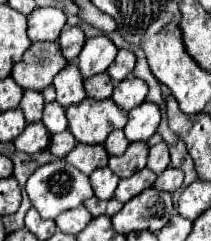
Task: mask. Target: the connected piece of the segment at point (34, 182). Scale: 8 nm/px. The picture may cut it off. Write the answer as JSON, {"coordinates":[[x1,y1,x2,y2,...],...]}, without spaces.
{"coordinates":[[55,160,55,162,49,162,47,166,41,166,39,170,35,170,35,174,31,174,31,178,27,180,25,188,27,188,27,196,33,204,33,208,45,220,53,220,61,212,77,208,79,204,83,204,87,198,93,196,89,178,85,174,81,174,75,166,67,164,65,160]]}

